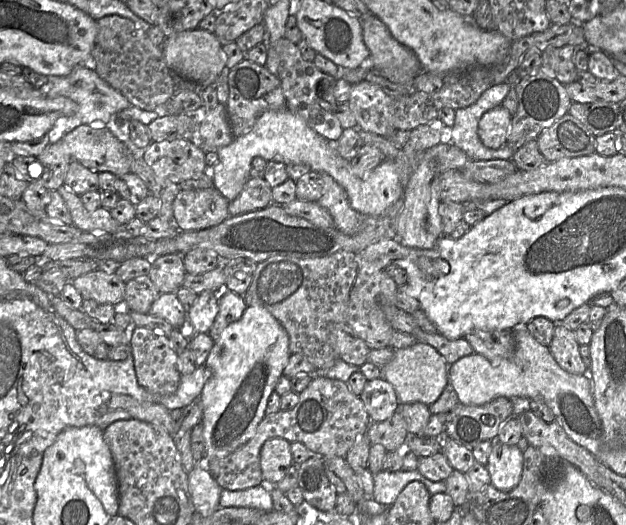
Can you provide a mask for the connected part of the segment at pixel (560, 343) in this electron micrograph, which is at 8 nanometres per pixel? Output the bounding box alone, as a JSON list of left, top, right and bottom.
[549,324,586,375]

